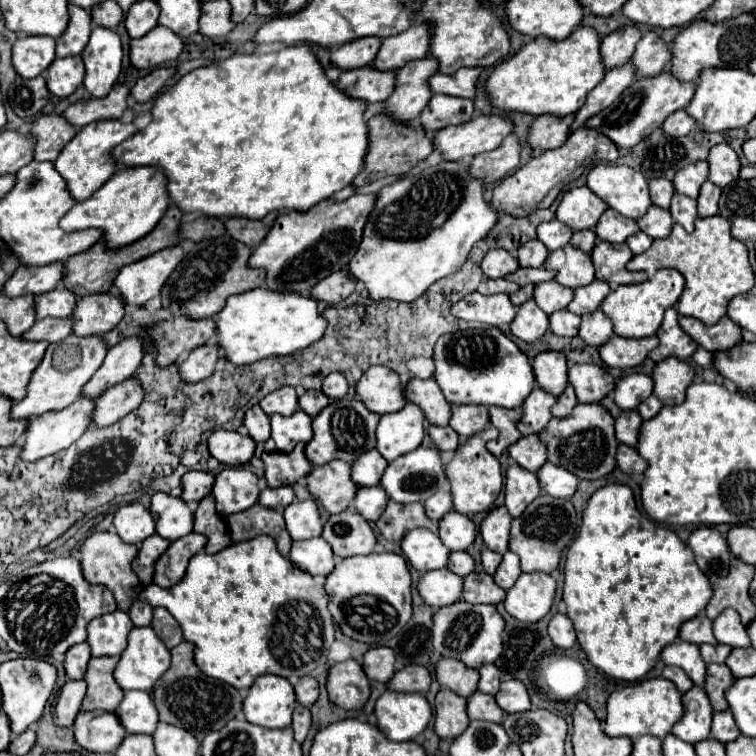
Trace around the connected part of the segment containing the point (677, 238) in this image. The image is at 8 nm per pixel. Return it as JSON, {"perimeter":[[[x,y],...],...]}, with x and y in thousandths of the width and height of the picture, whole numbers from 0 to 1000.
{"perimeter":[[[954,284],[922,290],[917,308],[909,308],[893,295],[885,313],[866,316],[853,335],[840,337],[829,351],[835,358],[853,358],[857,368],[877,353],[890,353],[906,366],[906,382],[896,399],[897,415],[919,419],[933,430],[948,427],[959,417],[964,396],[988,388],[996,380],[996,356],[988,343],[988,327],[967,313],[964,292]]]}

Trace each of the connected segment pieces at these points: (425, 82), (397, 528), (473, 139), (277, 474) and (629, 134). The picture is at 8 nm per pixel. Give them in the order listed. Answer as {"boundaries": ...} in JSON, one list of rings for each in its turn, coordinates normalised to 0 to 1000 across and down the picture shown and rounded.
{"boundaries":[[[[560,75],[557,81],[541,81],[541,86],[525,94],[522,120],[512,131],[509,144],[530,163],[544,163],[554,155],[560,142],[570,131],[567,102],[578,97],[578,81],[573,75]]],[[[515,663],[509,671],[509,679],[496,689],[496,694],[509,713],[522,713],[522,716],[530,716],[536,705],[554,697],[578,702],[578,694],[562,681],[560,665],[530,668],[530,665]]],[[[634,152],[612,165],[602,165],[602,168],[591,168],[583,171],[575,181],[575,197],[583,200],[586,210],[591,213],[615,213],[615,210],[626,210],[634,202],[642,200],[652,200],[663,192],[663,187],[679,176],[679,160],[673,155],[663,155],[663,152]]],[[[393,586],[385,599],[348,599],[348,618],[351,618],[351,634],[353,644],[372,644],[372,642],[388,642],[398,631],[405,631],[414,620],[413,612],[403,604],[401,597],[403,586]]],[[[885,94],[872,97],[869,102],[843,102],[832,118],[827,118],[821,123],[821,128],[816,134],[811,134],[811,139],[806,139],[806,144],[798,144],[795,149],[784,152],[774,168],[784,168],[792,176],[803,179],[819,197],[835,197],[840,194],[848,184],[858,181],[858,176],[864,176],[869,168],[877,165],[877,160],[896,144],[906,144],[906,139],[911,139],[911,134],[917,131],[917,110],[906,110],[906,107],[896,107]]]]}

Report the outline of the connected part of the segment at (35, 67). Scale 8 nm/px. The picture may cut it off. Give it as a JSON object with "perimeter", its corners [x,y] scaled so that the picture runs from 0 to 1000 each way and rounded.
{"perimeter":[[[28,49],[17,60],[17,89],[25,102],[44,104],[54,99],[65,83],[73,78],[73,52],[54,49]]]}

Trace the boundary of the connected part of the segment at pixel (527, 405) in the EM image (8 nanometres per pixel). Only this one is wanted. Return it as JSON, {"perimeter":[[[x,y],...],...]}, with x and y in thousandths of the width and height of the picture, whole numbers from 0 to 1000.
{"perimeter":[[[705,515],[705,520],[697,525],[697,530],[692,533],[692,552],[684,560],[684,567],[689,570],[689,575],[700,575],[700,573],[713,573],[729,554],[729,538],[737,528],[731,522],[726,522],[718,515]]]}

